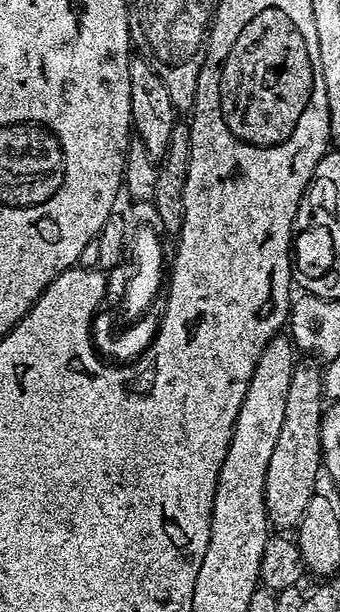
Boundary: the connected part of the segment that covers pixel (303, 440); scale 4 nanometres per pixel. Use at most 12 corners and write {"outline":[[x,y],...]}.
{"outline":[[295,365],[264,476],[271,527],[297,527],[322,459],[322,370]]}

